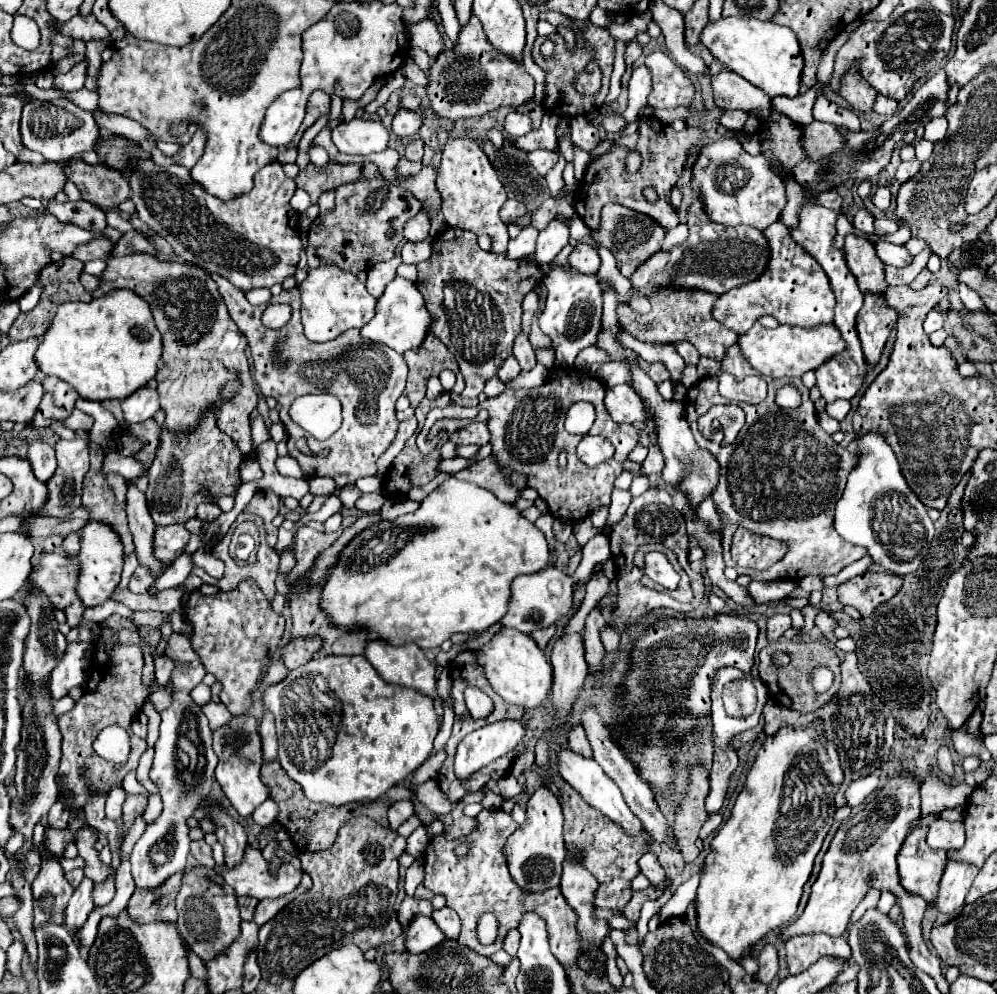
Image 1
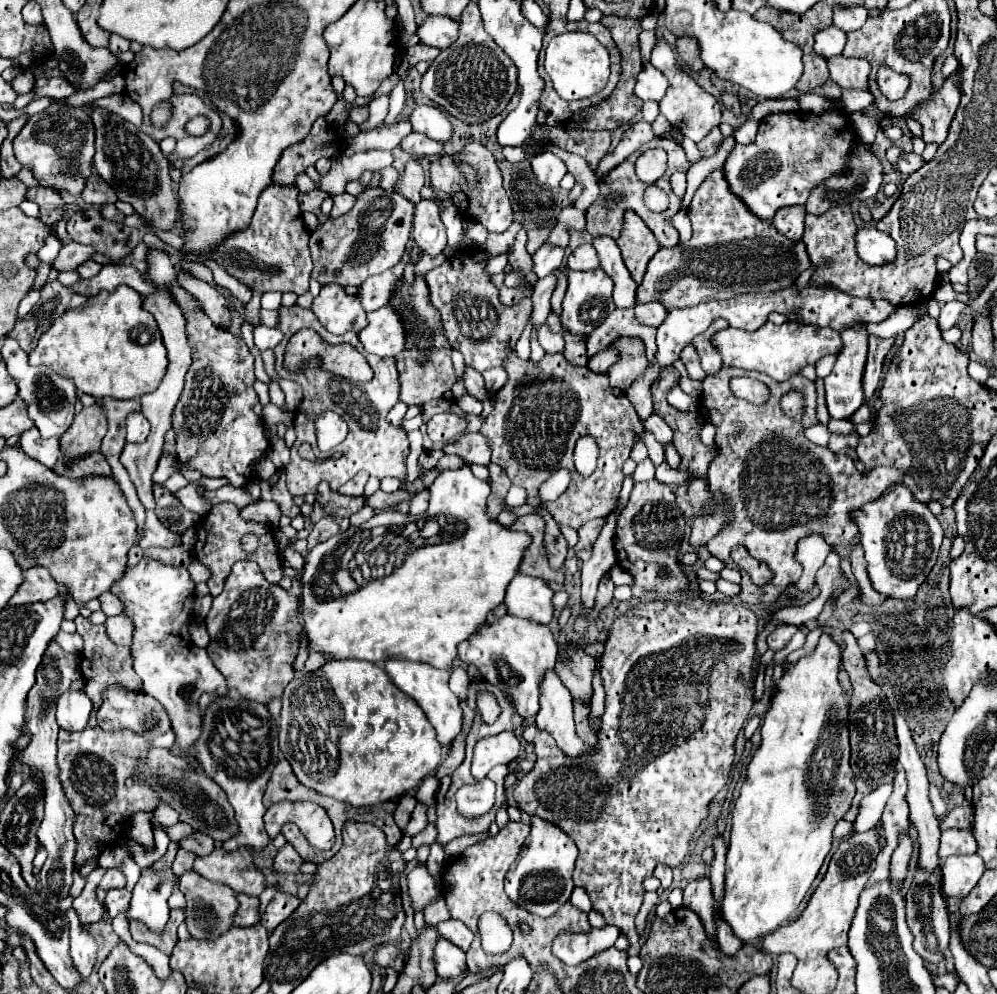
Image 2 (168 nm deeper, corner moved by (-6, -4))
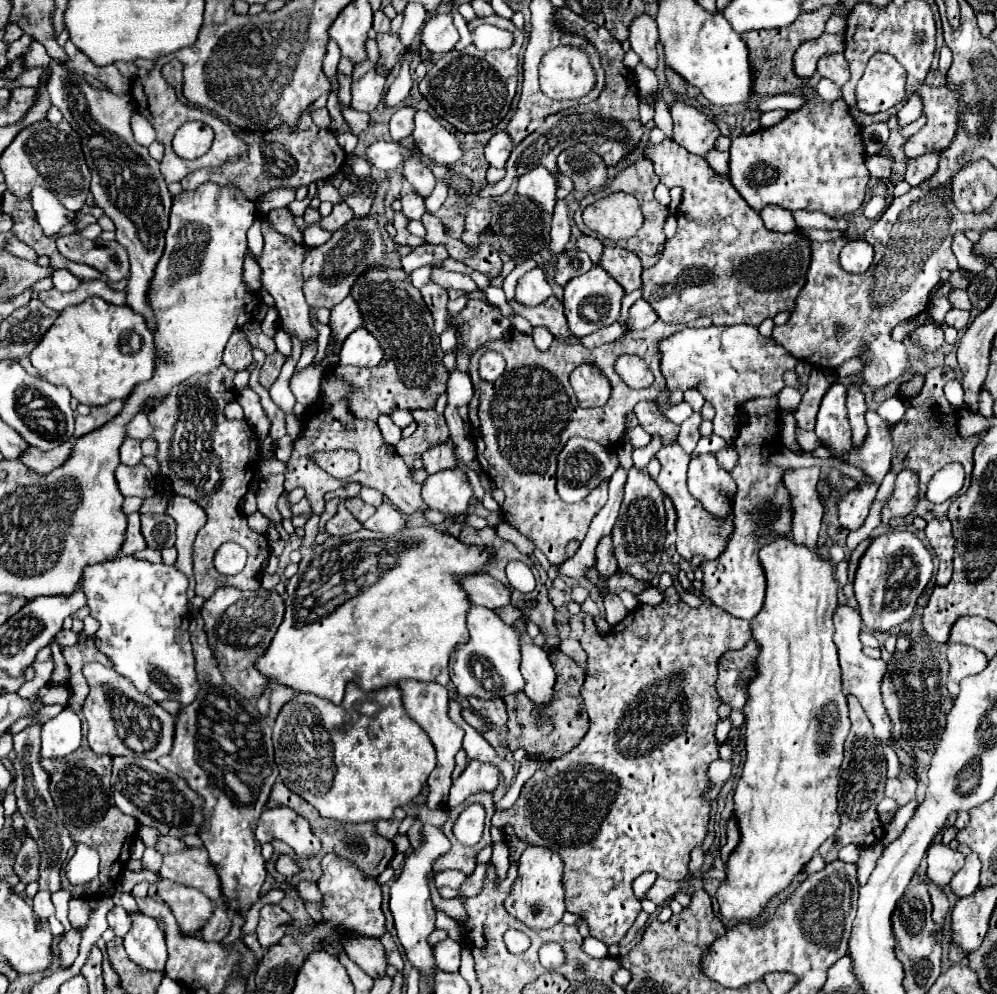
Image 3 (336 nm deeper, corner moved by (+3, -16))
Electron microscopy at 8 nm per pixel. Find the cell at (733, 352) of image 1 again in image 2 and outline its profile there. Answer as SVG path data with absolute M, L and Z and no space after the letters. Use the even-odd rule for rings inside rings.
M721 368L717 374L703 380L701 410L705 420L717 426L715 444L719 452L709 466L709 484L713 492L725 494L735 506L733 524L709 540L707 550L731 568L735 562L731 560L729 550L733 546L743 546L773 572L771 582L761 588L755 586L749 576L741 578L741 592L737 598L743 604L771 604L801 578L803 568L793 558L799 538L821 532L833 550L849 548L857 536L857 524L853 524L851 514L867 502L877 500L889 484L895 484L905 476L921 476L921 472L911 472L911 468L893 466L879 466L861 474L855 470L849 456L833 454L827 448L809 442L803 436L803 428L817 424L815 384L799 374L785 382L777 382L759 372ZM737 376L761 380L769 388L769 400L755 406L737 398L729 386L729 380ZM791 390L799 390L807 396L807 414L803 414L803 422L791 420L781 410L781 398ZM721 472L729 472L729 476L721 476Z

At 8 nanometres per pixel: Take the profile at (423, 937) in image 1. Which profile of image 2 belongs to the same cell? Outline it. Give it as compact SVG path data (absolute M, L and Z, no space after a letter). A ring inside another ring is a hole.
M439 938L435 946L435 970L439 978L457 978L467 970L465 952L453 946L449 940Z

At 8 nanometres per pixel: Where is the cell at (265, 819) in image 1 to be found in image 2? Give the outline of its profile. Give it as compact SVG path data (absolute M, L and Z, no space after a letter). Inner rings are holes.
M283 800L273 804L265 816L265 830L271 838L275 838L281 832L281 826L287 822L297 824L301 834L309 840L309 844L317 850L331 850L335 844L333 824L327 816L327 812L315 804L315 802L293 802Z

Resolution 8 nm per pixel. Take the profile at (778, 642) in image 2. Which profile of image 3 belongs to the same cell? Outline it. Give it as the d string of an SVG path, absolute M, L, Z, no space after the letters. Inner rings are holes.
M750 638L742 650L726 652L718 664L716 690L724 702L730 702L734 710L746 704L746 684L756 676L756 660L760 656L760 644Z

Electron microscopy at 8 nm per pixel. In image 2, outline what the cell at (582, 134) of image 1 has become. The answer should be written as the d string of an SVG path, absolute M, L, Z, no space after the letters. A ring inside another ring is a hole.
M573 130L565 136L557 138L557 144L573 154L583 156L589 166L595 170L599 160L609 152L611 144L611 132L599 130L599 132L585 132L585 130Z

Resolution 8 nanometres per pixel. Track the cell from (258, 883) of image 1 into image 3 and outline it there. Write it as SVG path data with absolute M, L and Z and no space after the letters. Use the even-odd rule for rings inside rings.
M188 848L184 852L166 854L164 864L160 868L162 878L168 878L176 884L192 886L200 892L204 892L214 902L222 902L222 886L220 876L212 862L208 860L206 850Z

